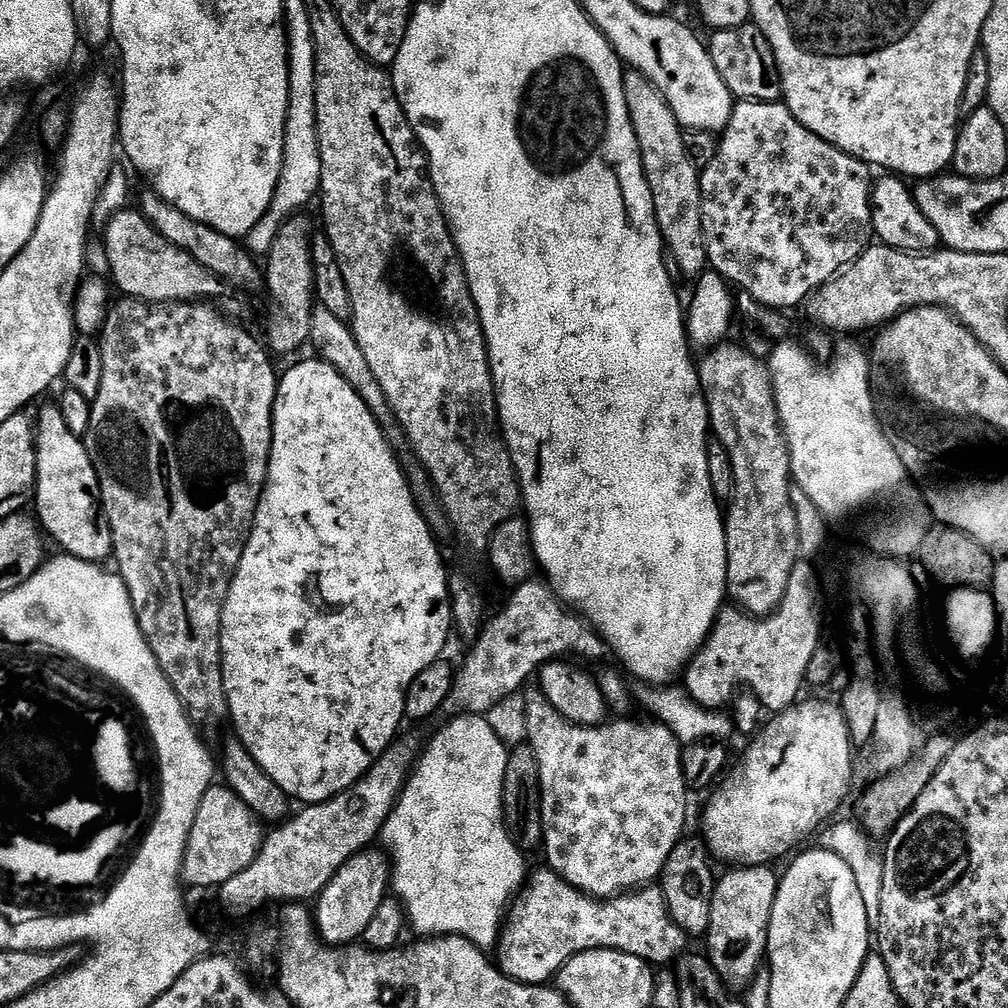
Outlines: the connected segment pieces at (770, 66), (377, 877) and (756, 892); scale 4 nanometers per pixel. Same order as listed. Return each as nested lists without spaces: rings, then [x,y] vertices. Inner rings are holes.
[[[751,23],[741,28],[721,28],[711,33],[712,40],[707,41],[708,53],[712,55],[714,70],[722,74],[722,82],[726,82],[737,101],[761,100],[776,102],[781,99],[780,71],[774,58],[774,50],[762,34],[762,30]]]
[[[365,850],[350,858],[334,874],[314,904],[314,923],[317,933],[325,945],[348,946],[363,937],[370,918],[378,914],[378,906],[390,892],[390,868],[379,851]]]
[[[743,866],[737,867],[735,870],[728,870],[721,880],[715,881],[712,890],[712,909],[710,910],[710,926],[706,933],[706,941],[708,940],[708,950],[706,950],[706,957],[711,964],[713,970],[715,970],[721,978],[722,983],[728,990],[734,990],[734,988],[744,988],[752,979],[756,976],[756,971],[759,970],[760,964],[762,968],[762,961],[765,959],[768,951],[768,927],[770,926],[770,918],[772,917],[772,911],[774,910],[774,902],[776,901],[776,889],[778,887],[777,873],[772,873],[773,869],[768,866],[757,866],[755,868],[746,868]]]

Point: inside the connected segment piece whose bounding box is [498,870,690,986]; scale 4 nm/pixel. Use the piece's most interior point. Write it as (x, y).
(549, 922)

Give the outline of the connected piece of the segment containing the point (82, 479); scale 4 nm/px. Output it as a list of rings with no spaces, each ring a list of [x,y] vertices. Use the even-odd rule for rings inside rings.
[[[59,407],[44,408],[40,412],[40,420],[35,421],[36,433],[36,512],[38,523],[45,533],[52,535],[54,543],[69,556],[89,562],[104,562],[113,555],[112,531],[108,519],[102,515],[100,503],[100,479],[94,470],[94,462],[90,458],[85,441],[71,432],[70,426],[63,420]]]

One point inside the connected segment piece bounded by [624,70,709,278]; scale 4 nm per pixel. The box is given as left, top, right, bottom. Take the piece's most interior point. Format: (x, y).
(674, 180)

